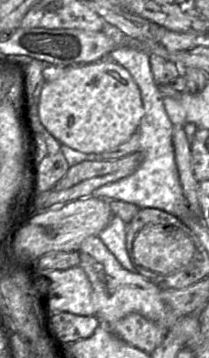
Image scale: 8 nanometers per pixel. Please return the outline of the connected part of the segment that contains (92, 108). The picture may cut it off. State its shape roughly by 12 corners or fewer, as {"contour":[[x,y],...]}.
{"contour":[[121,65],[53,69],[38,116],[74,160],[137,133],[139,88]]}

